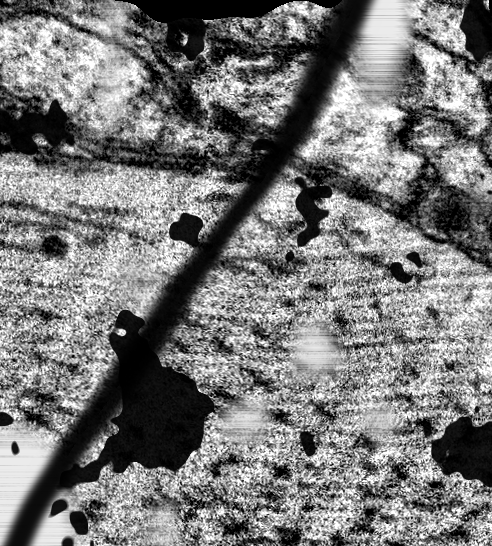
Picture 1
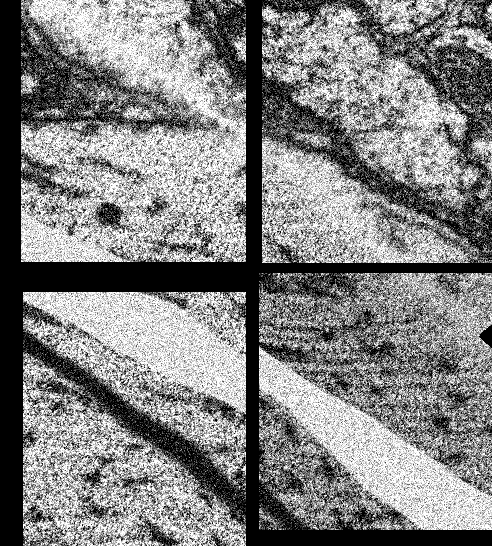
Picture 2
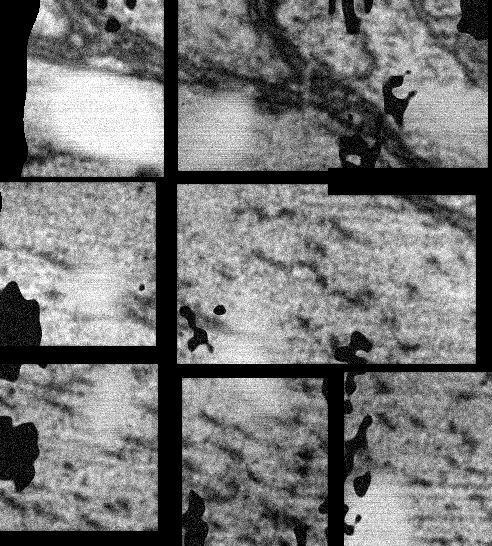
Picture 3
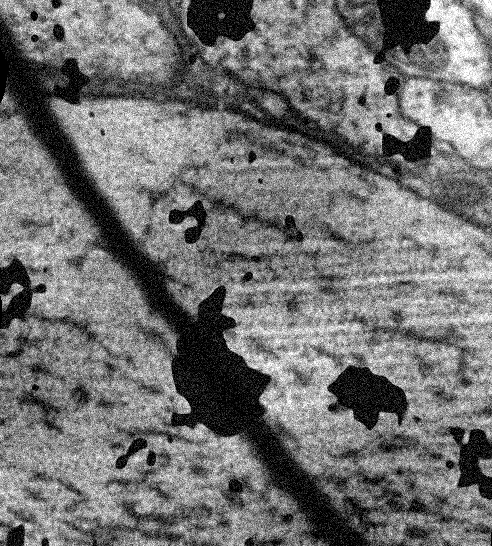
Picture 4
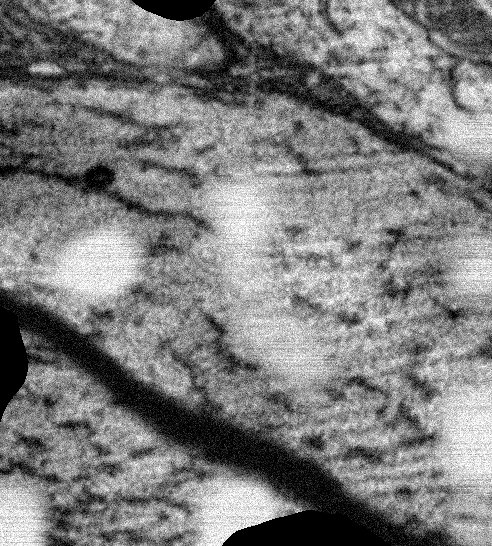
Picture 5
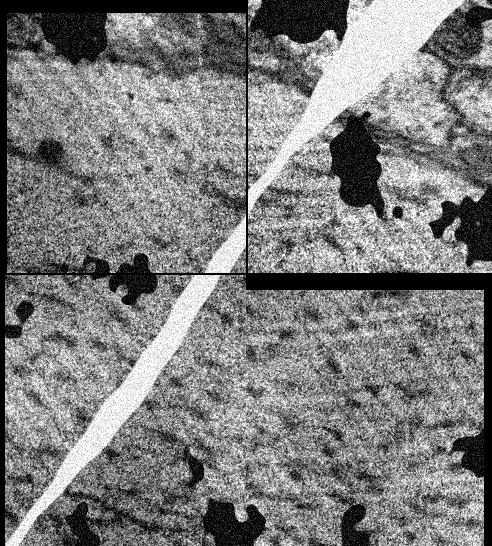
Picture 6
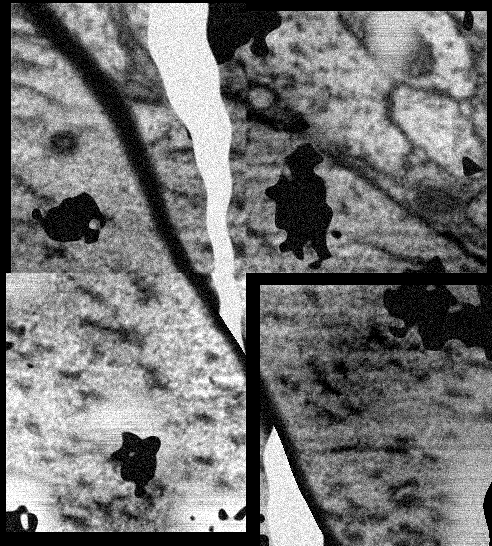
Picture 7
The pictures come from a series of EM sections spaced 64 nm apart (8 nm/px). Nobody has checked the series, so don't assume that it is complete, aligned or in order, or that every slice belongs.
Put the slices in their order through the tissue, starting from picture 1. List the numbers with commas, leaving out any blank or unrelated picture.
1, 2, 6, 3, 5, 7, 4

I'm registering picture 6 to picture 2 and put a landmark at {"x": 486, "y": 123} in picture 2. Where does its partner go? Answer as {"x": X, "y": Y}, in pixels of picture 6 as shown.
{"x": 473, "y": 76}

